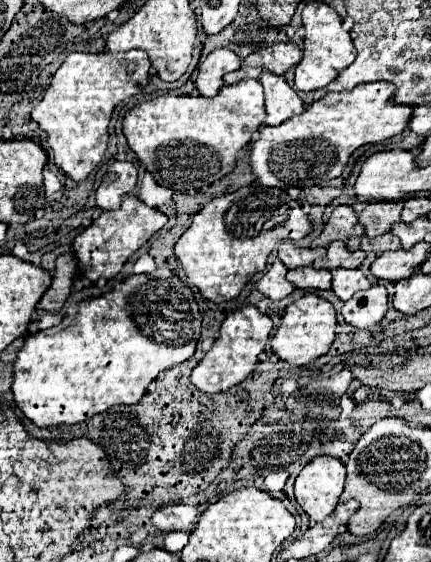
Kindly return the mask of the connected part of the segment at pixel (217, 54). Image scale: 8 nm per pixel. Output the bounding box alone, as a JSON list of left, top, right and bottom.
[196,48,240,96]

